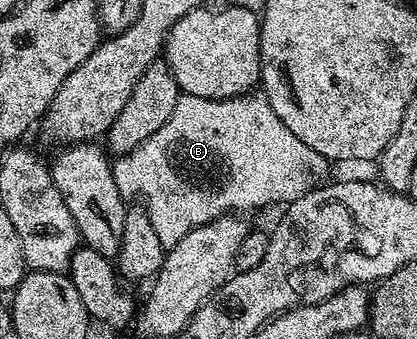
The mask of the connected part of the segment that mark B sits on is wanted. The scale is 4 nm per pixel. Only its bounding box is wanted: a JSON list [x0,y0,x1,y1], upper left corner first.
[112,92,331,248]

